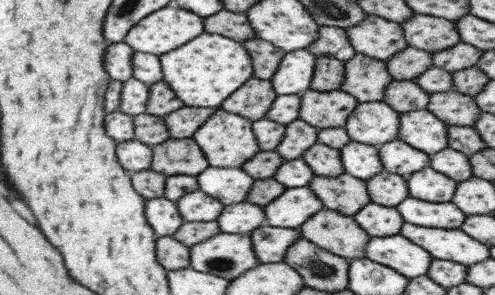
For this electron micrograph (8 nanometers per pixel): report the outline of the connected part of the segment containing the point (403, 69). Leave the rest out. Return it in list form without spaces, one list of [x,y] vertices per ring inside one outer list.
[[[404,46],[385,61],[386,71],[392,80],[414,80],[421,71],[432,66],[431,53]]]

